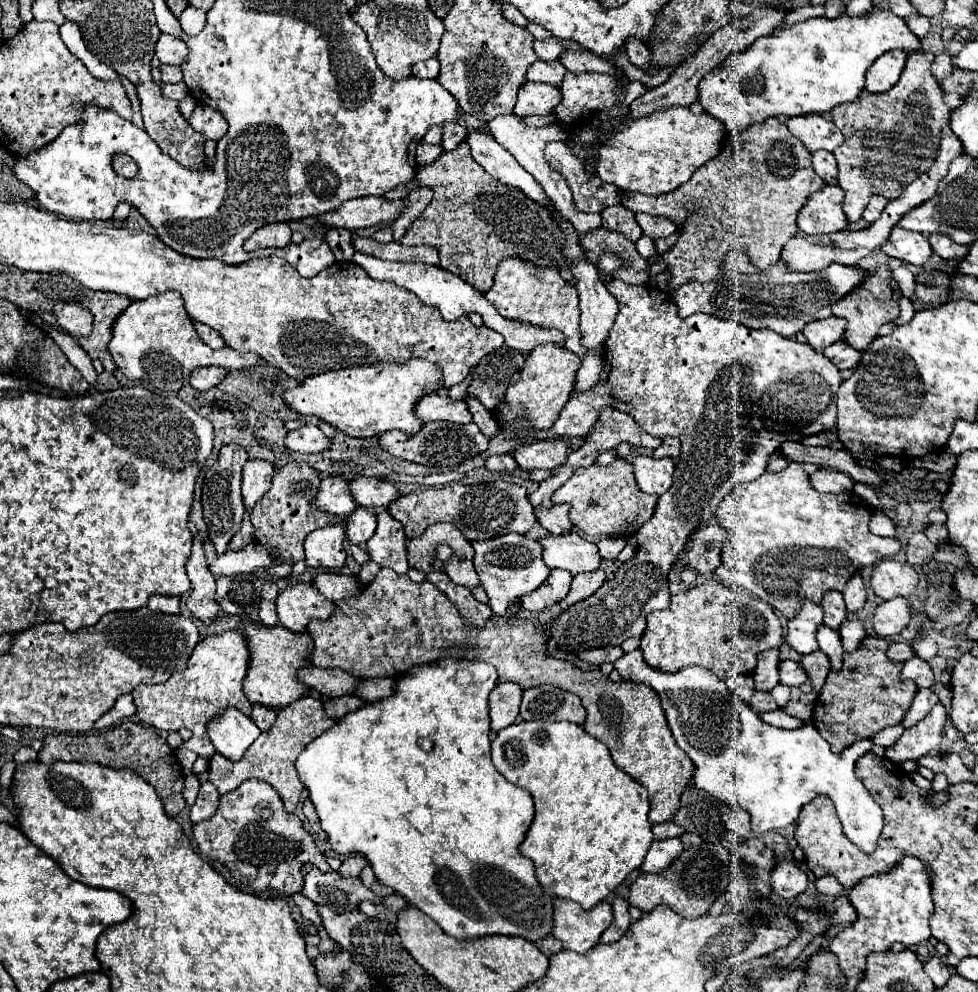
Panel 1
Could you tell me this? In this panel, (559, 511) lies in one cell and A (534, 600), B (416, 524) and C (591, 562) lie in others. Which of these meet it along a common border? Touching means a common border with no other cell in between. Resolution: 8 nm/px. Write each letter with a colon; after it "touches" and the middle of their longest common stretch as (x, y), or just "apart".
A: apart
B: touches (535, 515)
C: touches (560, 535)

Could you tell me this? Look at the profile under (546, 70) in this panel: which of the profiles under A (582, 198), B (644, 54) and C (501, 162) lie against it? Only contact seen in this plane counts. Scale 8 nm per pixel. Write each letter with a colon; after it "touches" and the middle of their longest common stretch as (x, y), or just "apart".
A: apart
B: apart
C: apart

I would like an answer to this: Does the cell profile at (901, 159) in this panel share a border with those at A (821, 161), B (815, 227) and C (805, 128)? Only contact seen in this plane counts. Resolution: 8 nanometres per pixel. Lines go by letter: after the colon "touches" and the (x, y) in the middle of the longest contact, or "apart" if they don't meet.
A: touches (837, 167)
B: touches (842, 203)
C: touches (839, 130)

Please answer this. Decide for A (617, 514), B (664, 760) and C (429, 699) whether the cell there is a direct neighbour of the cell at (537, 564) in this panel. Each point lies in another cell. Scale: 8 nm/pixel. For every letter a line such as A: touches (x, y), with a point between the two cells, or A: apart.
A: apart
B: touches (498, 615)
C: apart

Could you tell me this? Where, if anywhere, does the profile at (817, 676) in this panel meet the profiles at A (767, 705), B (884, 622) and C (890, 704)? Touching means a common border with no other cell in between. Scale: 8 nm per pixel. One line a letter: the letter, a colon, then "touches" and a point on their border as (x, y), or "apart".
A: apart
B: apart
C: touches (824, 682)

